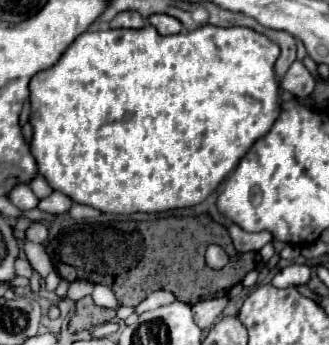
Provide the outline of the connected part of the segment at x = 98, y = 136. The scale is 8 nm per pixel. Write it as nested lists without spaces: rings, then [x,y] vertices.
[[[144,26],[138,30],[88,30],[80,34],[52,68],[38,72],[30,80],[30,124],[34,130],[34,146],[30,142],[30,152],[36,158],[40,176],[48,180],[52,190],[66,194],[76,204],[86,204],[100,212],[166,212],[172,208],[200,204],[224,182],[224,178],[234,170],[238,160],[260,136],[264,136],[264,132],[268,132],[268,128],[272,128],[276,116],[280,114],[278,84],[274,76],[274,62],[278,54],[280,48],[274,42],[270,42],[264,34],[258,34],[252,28],[244,26],[202,26],[192,32],[180,32],[174,36],[160,36],[154,26]]]

